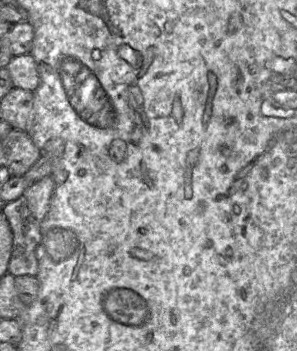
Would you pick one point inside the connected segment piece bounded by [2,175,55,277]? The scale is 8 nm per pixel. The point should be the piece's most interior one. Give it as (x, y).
(25, 214)

